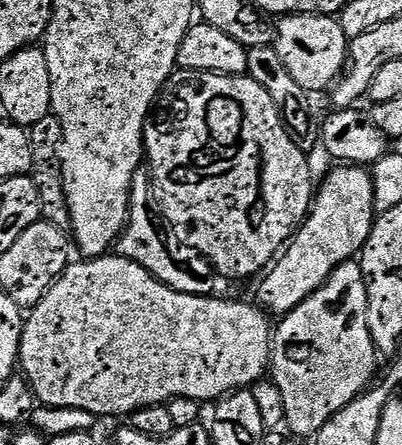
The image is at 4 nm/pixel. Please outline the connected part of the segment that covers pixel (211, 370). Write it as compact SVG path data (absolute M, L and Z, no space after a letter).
M106 253L100 257L86 258L81 262L85 263L70 262L64 273L54 281L53 287L45 294L43 301L39 301L39 305L28 312L21 328L19 367L24 378L28 379L30 387L33 388L34 396L44 406L87 409L98 417L104 415L129 417L134 411L142 411L144 407L167 405L173 399L197 399L202 405L209 405L224 399L227 395L232 395L235 391L252 388L254 383L262 382L266 378L273 357L275 327L272 322L269 324L268 317L264 315L266 312L256 302L244 303L241 299L179 293L160 283L154 275L147 273L147 269L143 269L135 261L125 258L120 253Z

